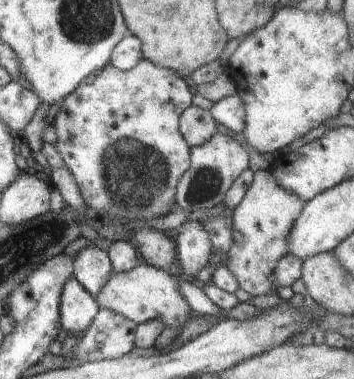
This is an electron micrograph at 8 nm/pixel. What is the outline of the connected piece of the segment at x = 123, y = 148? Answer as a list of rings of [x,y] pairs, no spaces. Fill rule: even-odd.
[[[142,61],[127,71],[119,71],[112,65],[101,68],[101,72],[90,84],[81,82],[67,96],[51,123],[57,134],[54,146],[63,162],[75,178],[81,197],[88,209],[115,220],[135,222],[138,219],[152,220],[166,216],[175,208],[176,185],[189,169],[190,148],[179,131],[181,114],[192,106],[192,93],[184,78],[175,72]],[[103,168],[101,192],[91,194],[89,172]]]

